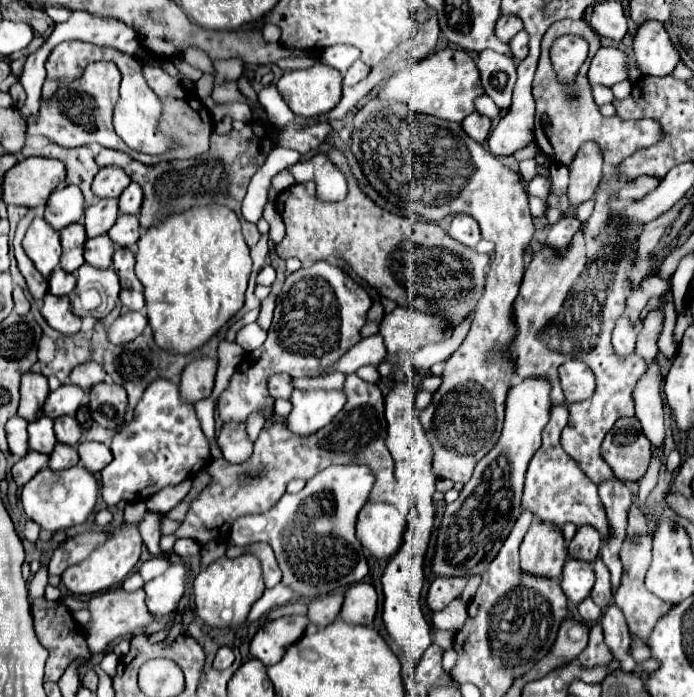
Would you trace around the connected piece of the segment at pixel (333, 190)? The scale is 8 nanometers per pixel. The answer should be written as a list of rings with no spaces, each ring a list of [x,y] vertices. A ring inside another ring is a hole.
[[[323,153],[311,157],[307,161],[295,163],[287,169],[295,177],[297,183],[305,183],[305,181],[313,179],[317,183],[317,191],[319,191],[323,201],[341,201],[341,199],[345,199],[347,181],[345,181],[343,173],[337,171],[337,167],[333,163],[329,163],[329,159]]]

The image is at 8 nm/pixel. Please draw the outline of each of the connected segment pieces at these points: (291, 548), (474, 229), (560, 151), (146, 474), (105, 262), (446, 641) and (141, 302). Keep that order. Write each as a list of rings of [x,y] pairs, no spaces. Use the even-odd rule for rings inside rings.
[[[365,465],[327,467],[311,477],[299,493],[285,493],[269,513],[239,517],[231,527],[227,543],[237,547],[255,541],[269,543],[283,573],[281,583],[293,587],[305,599],[359,583],[369,573],[369,567],[355,537],[355,521],[369,499],[373,483],[375,477]]]
[[[457,213],[451,221],[451,227],[449,227],[449,235],[457,241],[461,241],[463,245],[467,247],[475,247],[479,241],[481,241],[481,235],[479,235],[479,225],[477,221],[471,217],[471,215],[465,215],[465,213]]]
[[[561,19],[557,23],[553,23],[549,27],[549,31],[543,35],[543,41],[541,41],[541,57],[539,57],[539,67],[537,67],[537,73],[535,73],[535,81],[533,81],[533,99],[535,99],[535,143],[539,145],[539,149],[553,157],[555,163],[561,163],[565,167],[569,167],[569,163],[573,161],[573,155],[577,155],[579,147],[587,141],[595,141],[599,145],[599,149],[603,151],[603,157],[605,157],[605,163],[609,167],[615,167],[619,165],[623,159],[627,159],[629,155],[633,155],[633,151],[637,149],[645,149],[645,147],[651,147],[655,145],[659,139],[661,139],[661,127],[653,121],[653,119],[637,119],[637,121],[623,121],[619,119],[617,115],[615,117],[603,117],[599,113],[599,107],[595,105],[593,101],[593,95],[591,95],[591,85],[589,85],[589,79],[587,79],[587,69],[589,69],[589,63],[593,59],[593,55],[597,53],[599,49],[599,37],[597,33],[583,21],[573,21],[573,19]],[[567,33],[573,33],[573,35],[579,35],[583,37],[585,41],[589,41],[589,57],[577,77],[577,85],[571,87],[573,93],[577,93],[577,99],[569,97],[565,93],[565,89],[557,83],[557,75],[553,71],[553,65],[551,65],[551,59],[549,59],[549,49],[551,49],[551,43],[561,37],[561,35],[567,35]]]
[[[157,379],[145,389],[145,395],[135,407],[133,421],[127,423],[113,437],[111,453],[113,453],[113,461],[101,471],[101,495],[107,505],[117,505],[119,501],[147,501],[163,487],[185,481],[187,477],[195,475],[201,467],[207,467],[211,461],[209,443],[201,431],[201,423],[195,415],[193,405],[185,405],[181,401],[177,385],[167,379]]]
[[[107,235],[85,241],[85,261],[97,269],[109,269],[113,263],[115,245]]]
[[[433,631],[431,637],[433,637],[433,643],[439,645],[441,649],[453,647],[453,633],[449,633],[449,631]]]
[[[123,289],[119,297],[121,297],[123,307],[129,309],[129,311],[143,311],[143,307],[145,307],[145,299],[143,299],[143,293],[141,291]]]

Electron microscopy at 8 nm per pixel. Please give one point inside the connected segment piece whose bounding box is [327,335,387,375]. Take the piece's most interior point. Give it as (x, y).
(371, 351)

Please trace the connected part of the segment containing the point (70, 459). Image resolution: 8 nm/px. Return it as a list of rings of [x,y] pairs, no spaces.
[[[57,443],[55,449],[49,455],[49,469],[59,471],[59,469],[69,469],[79,463],[79,455],[75,447],[69,447],[65,443]]]

